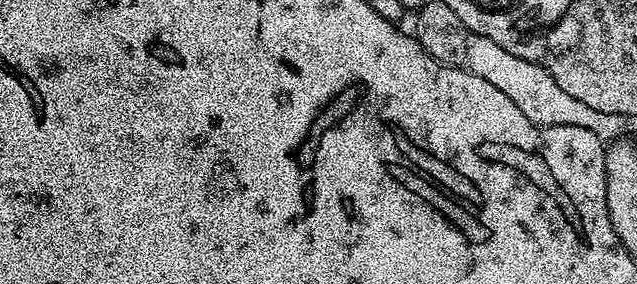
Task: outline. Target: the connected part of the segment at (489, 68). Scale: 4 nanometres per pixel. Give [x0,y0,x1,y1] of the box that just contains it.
[465,34,596,126]

